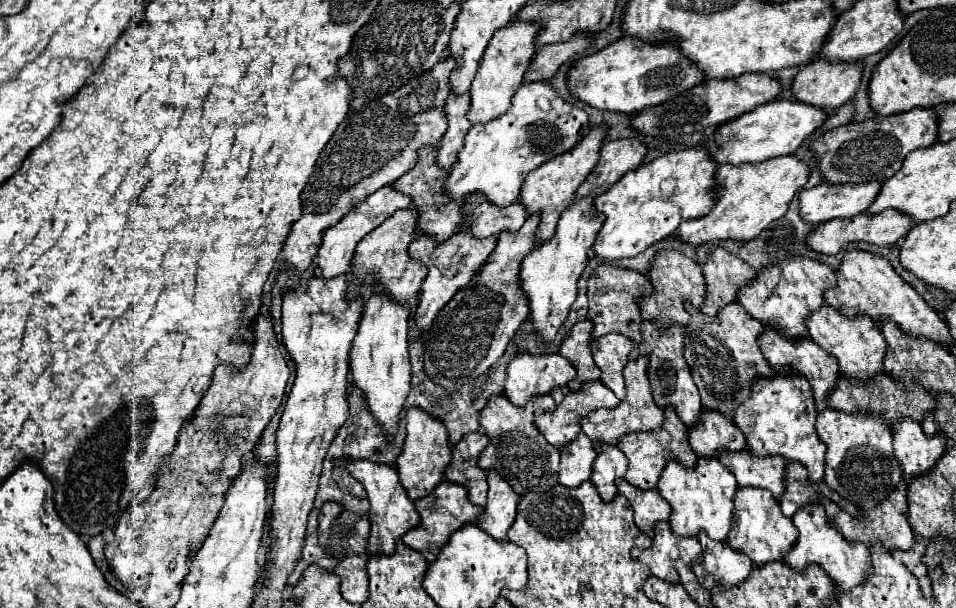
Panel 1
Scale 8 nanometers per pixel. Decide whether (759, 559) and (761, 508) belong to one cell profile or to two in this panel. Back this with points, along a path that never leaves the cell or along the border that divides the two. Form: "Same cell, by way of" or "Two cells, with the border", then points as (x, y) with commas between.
Same cell, by way of (759, 555), (753, 542)

